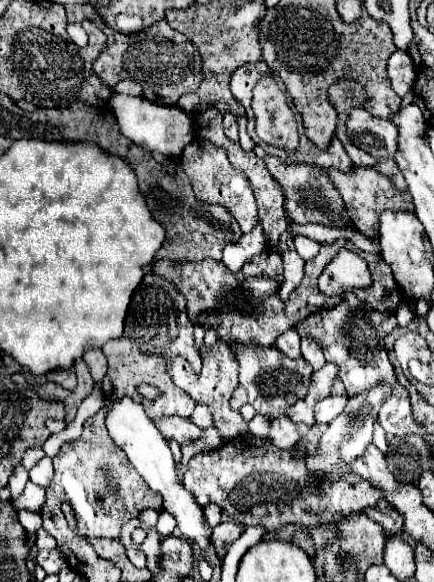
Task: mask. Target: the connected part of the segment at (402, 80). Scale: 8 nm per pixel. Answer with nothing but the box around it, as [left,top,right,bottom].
[387,51,417,97]

